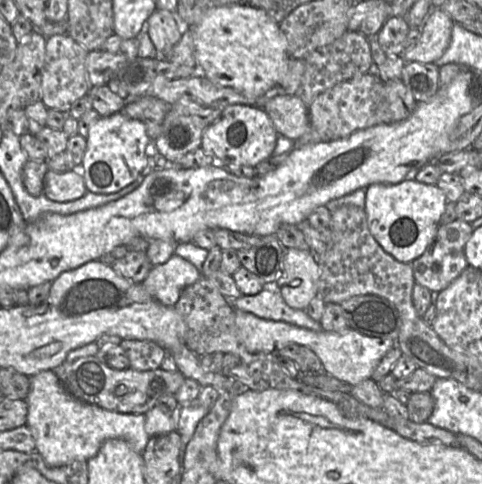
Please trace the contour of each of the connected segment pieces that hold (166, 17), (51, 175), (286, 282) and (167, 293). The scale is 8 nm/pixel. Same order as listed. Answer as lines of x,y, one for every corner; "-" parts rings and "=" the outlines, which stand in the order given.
156,9
147,19
147,26
149,37
157,50
156,59
166,60
181,38
173,13
=
48,170
44,178
43,193
56,202
69,202
81,198
87,189
83,176
75,171
55,172
=
286,248
276,283
285,302
294,309
305,309
318,292
320,269
311,250
=
174,253
165,263
153,266
141,284
154,299
174,306
181,291
200,277
191,262

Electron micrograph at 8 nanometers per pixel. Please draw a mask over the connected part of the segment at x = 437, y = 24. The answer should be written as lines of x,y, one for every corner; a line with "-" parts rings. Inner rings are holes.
435,7
424,17
420,26
421,35
417,43
411,49
405,49
402,57
407,62
434,63
438,60
450,45
452,38
452,27
454,21
441,8

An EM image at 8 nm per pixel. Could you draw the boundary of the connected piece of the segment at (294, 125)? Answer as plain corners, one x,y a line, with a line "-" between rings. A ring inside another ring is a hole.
268,95
263,100
262,109
270,117
278,135
297,141
310,130
308,107
296,95

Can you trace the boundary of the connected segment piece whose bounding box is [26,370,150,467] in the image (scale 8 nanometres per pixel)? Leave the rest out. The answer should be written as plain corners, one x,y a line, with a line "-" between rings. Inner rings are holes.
52,370
30,377
26,402
27,425
35,439
36,451
51,467
88,461
98,453
106,440
113,438
126,440
136,453
142,454
150,439
145,431
144,414
117,413
78,400
67,391

